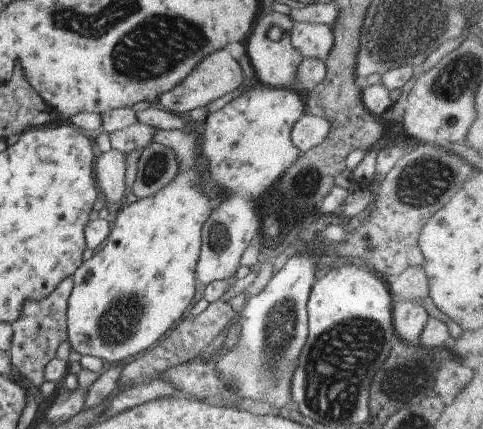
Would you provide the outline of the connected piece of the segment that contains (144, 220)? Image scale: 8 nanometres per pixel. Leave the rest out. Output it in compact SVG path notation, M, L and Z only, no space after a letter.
M206 107L192 108L188 111L189 124L182 129L163 130L160 129L153 136L153 142L160 145L164 145L166 148L172 149L177 167L173 177L162 187L158 192L144 198L139 198L135 202L129 204L121 204L113 211L110 220L110 232L109 235L104 239L102 248L93 254L86 261L82 262L80 266L71 274L72 288L70 296L67 298L67 309L65 312L66 317L66 330L67 330L67 341L69 342L71 349L78 352L81 355L90 355L100 358L100 360L106 360L106 362L120 362L128 356L134 356L142 350L146 350L150 344L156 342L168 328L170 324L174 324L182 312L186 310L186 306L190 304L194 292L196 292L195 278L195 264L199 257L201 247L201 226L202 223L208 218L208 215L212 212L212 206L210 206L210 198L206 196L206 193L202 191L201 180L203 176L203 165L199 163L200 158L200 134L195 131L194 122L204 122L209 112Z

